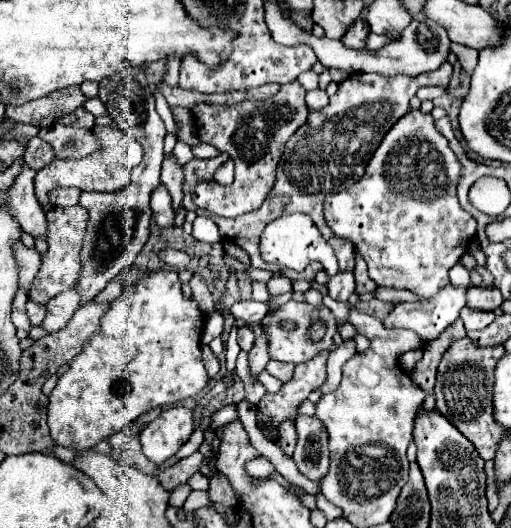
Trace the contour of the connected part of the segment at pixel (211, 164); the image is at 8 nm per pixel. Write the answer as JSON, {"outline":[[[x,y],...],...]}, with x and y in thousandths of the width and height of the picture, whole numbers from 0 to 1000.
{"outline":[[[427,292],[419,299],[407,299],[407,303],[387,303],[387,299],[376,299],[364,314],[360,314],[360,394],[364,398],[380,398],[384,405],[391,405],[391,394],[380,390],[376,383],[376,364],[380,364],[380,352],[395,341],[415,341],[419,326],[427,314],[434,314],[442,307],[442,292]]]}

